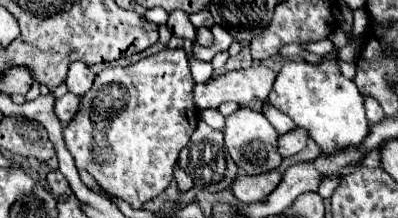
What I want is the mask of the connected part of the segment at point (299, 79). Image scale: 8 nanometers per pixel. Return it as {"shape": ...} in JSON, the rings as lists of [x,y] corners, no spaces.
{"shape":[[[286,61],[274,81],[268,101],[282,113],[290,115],[298,127],[308,131],[308,135],[320,147],[320,155],[328,157],[344,149],[360,147],[370,135],[364,97],[350,79],[338,73],[336,61],[324,61],[318,67],[304,61]]]}

